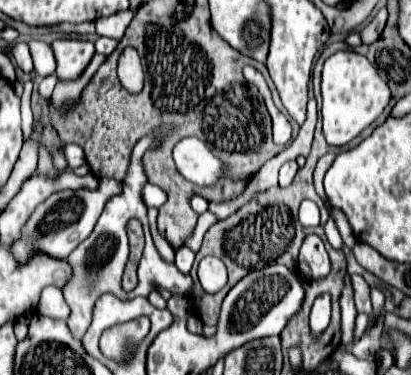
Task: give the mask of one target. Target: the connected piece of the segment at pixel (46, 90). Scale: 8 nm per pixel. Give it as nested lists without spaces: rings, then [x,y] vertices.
[[[52,74],[52,76],[46,76],[40,80],[40,84],[38,84],[38,91],[42,97],[50,99],[55,86],[56,76]]]

